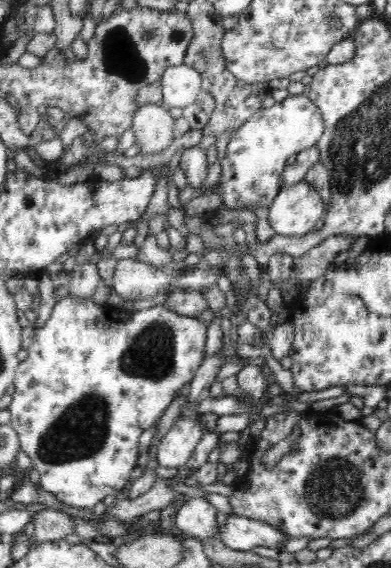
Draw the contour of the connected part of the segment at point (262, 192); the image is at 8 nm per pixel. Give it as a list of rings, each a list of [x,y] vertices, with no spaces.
[[[304,94],[293,95],[269,107],[257,111],[253,117],[247,119],[243,126],[231,135],[227,147],[227,155],[220,161],[222,173],[217,179],[218,194],[221,197],[220,209],[251,209],[253,205],[269,207],[281,189],[281,179],[286,171],[287,160],[292,155],[299,154],[309,147],[316,146],[324,135],[324,120],[321,111]]]

